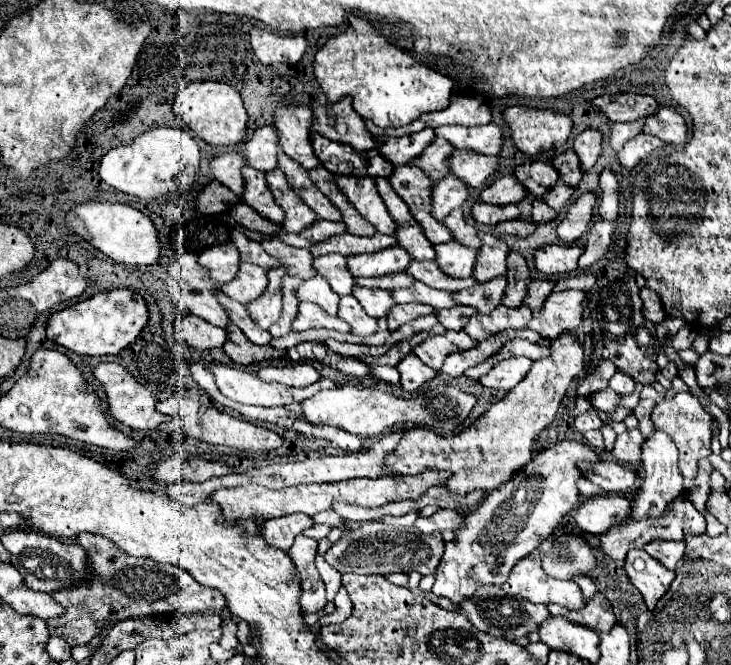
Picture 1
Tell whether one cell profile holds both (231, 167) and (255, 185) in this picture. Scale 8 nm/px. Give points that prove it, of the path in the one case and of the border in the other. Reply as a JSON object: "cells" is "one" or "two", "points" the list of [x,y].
{"cells":"two","points":[[241,197],[244,193],[244,177],[242,174],[242,170],[244,166],[248,166]]}

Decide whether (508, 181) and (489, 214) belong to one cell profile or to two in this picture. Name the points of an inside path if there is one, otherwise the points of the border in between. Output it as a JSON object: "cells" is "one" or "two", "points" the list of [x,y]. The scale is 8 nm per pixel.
{"cells":"two","points":[[480,202],[495,205],[517,204]]}

